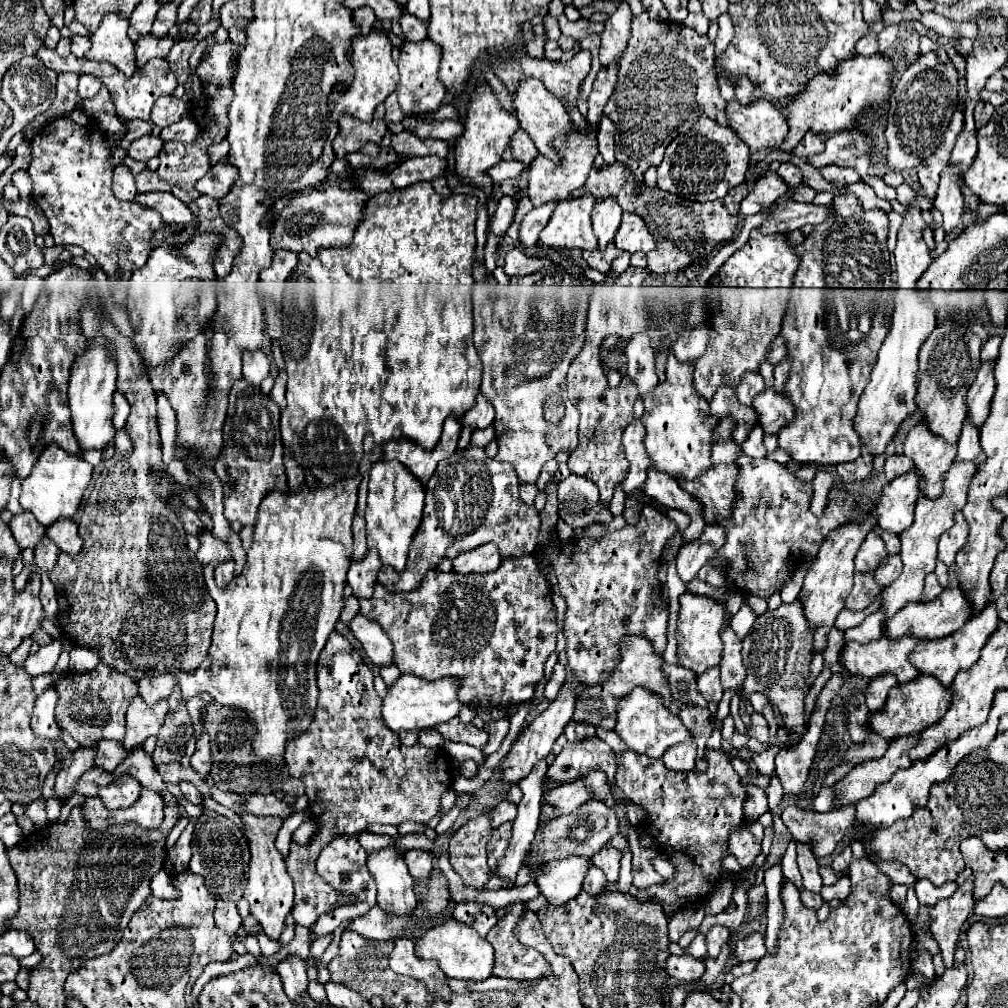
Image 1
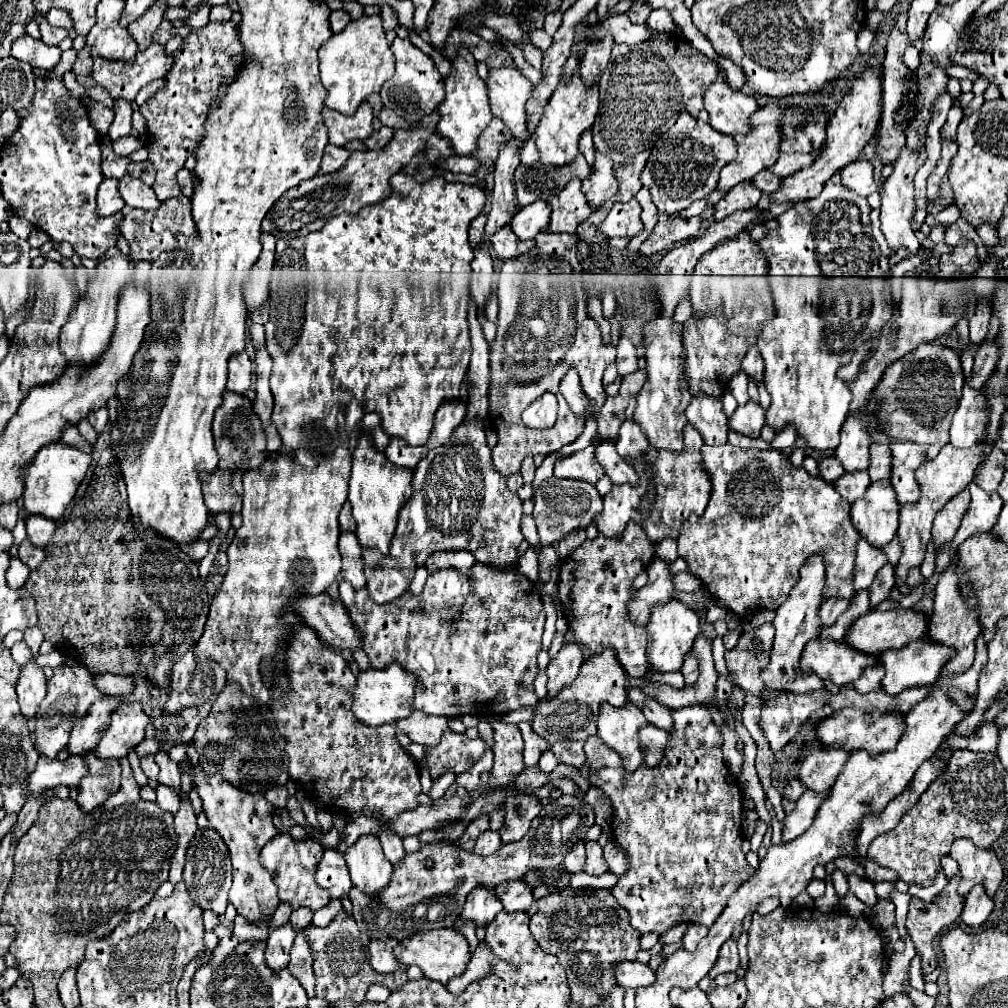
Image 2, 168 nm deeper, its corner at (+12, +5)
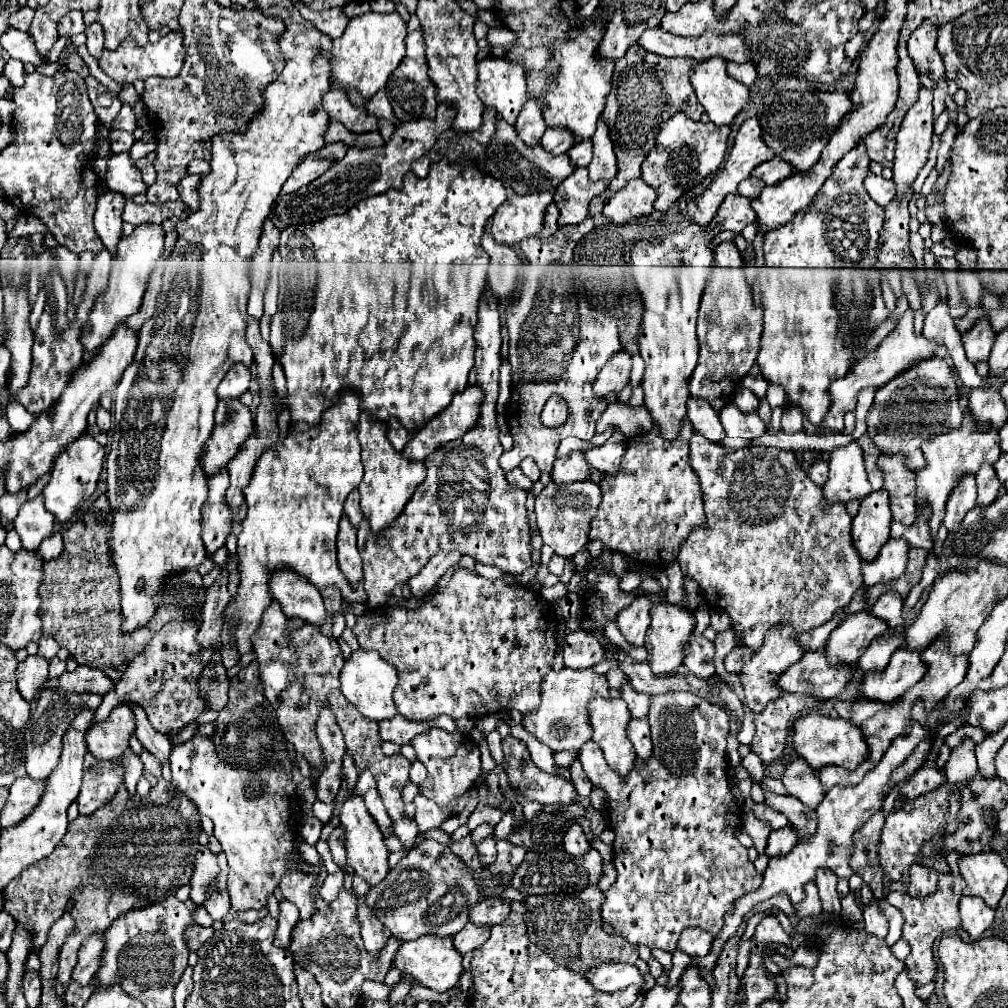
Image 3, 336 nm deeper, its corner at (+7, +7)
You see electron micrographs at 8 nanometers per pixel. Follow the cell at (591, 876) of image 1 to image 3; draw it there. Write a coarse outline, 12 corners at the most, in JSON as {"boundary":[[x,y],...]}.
{"boundary":[[572,823],[564,835],[564,849],[582,857],[590,849],[578,823]]}

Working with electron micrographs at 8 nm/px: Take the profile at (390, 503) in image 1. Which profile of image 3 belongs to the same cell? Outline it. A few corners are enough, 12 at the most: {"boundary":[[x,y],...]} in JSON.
{"boundary":[[362,411],[358,485],[374,533],[402,513],[426,477],[396,453],[386,423]]}

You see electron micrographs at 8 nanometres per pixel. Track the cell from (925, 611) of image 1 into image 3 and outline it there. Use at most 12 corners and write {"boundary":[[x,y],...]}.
{"boundary":[[848,615],[828,637],[828,663],[856,665],[884,621]]}

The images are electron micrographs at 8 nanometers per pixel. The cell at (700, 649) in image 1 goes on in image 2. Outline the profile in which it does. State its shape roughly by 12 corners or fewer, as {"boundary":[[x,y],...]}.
{"boundary":[[679,599],[647,623],[653,671],[679,671],[699,617]]}

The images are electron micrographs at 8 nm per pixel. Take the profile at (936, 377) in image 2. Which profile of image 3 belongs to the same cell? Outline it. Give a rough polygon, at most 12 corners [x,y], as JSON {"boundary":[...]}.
{"boundary":[[948,363],[878,389],[866,423],[882,455],[926,467],[922,441],[962,423]]}

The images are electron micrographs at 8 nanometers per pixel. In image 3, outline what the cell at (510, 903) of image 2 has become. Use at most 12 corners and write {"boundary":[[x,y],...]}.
{"boundary":[[486,897],[470,909],[470,923],[498,925],[510,903]]}

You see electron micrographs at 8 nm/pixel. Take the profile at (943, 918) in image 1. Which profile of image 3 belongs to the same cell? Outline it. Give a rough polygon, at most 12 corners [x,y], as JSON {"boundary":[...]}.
{"boundary":[[940,875],[926,899],[892,891],[904,913],[906,969],[916,987],[936,975],[934,941],[960,927],[966,883]]}

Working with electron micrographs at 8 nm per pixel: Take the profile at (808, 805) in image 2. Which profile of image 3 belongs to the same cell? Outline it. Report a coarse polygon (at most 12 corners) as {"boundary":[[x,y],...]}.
{"boundary":[[790,825],[770,833],[764,853],[784,857],[798,843]]}

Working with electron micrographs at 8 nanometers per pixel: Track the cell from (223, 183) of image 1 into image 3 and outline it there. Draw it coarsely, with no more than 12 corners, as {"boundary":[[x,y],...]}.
{"boundary":[[198,175],[180,181],[180,201],[188,211],[198,207]]}

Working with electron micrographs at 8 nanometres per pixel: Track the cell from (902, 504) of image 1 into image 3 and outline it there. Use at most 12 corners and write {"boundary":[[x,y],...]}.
{"boundary":[[874,491],[852,519],[852,543],[874,561],[890,539],[886,491]]}

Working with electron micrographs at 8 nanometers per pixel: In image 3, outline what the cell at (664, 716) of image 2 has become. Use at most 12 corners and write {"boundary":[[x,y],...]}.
{"boundary":[[628,683],[620,687],[630,715],[646,719],[650,697],[634,693]]}

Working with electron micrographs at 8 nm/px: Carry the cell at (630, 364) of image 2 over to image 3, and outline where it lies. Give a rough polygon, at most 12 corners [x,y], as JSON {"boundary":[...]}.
{"boundary":[[616,353],[598,373],[594,393],[606,399],[628,385],[632,357]]}

